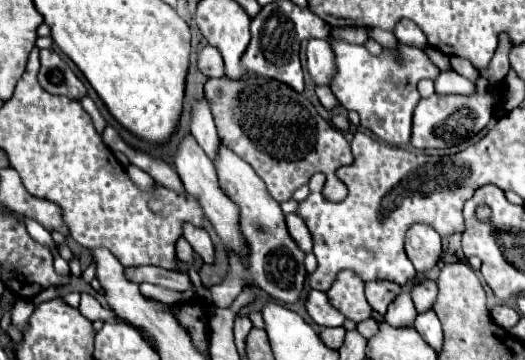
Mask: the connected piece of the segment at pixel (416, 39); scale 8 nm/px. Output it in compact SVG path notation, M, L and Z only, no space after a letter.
M401 20L393 32L401 44L407 44L407 46L417 46L421 50L427 50L429 48L429 42L425 38L425 34L409 20Z

